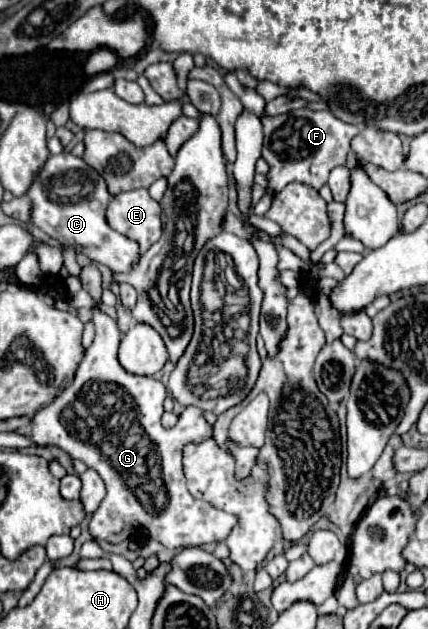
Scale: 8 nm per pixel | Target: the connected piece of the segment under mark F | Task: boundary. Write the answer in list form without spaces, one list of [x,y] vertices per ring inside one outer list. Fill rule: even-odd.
[[[227,72],[225,74],[227,86],[235,92],[235,96],[243,102],[243,106],[261,118],[263,122],[263,150],[261,156],[269,164],[267,172],[267,194],[277,194],[281,188],[285,188],[289,182],[301,182],[305,186],[311,186],[313,190],[321,190],[321,186],[327,184],[327,176],[335,166],[343,166],[351,138],[359,132],[357,126],[347,124],[339,118],[335,118],[329,110],[325,112],[313,112],[307,108],[291,110],[281,116],[265,116],[263,106],[265,100],[255,90],[245,90],[237,76]]]

